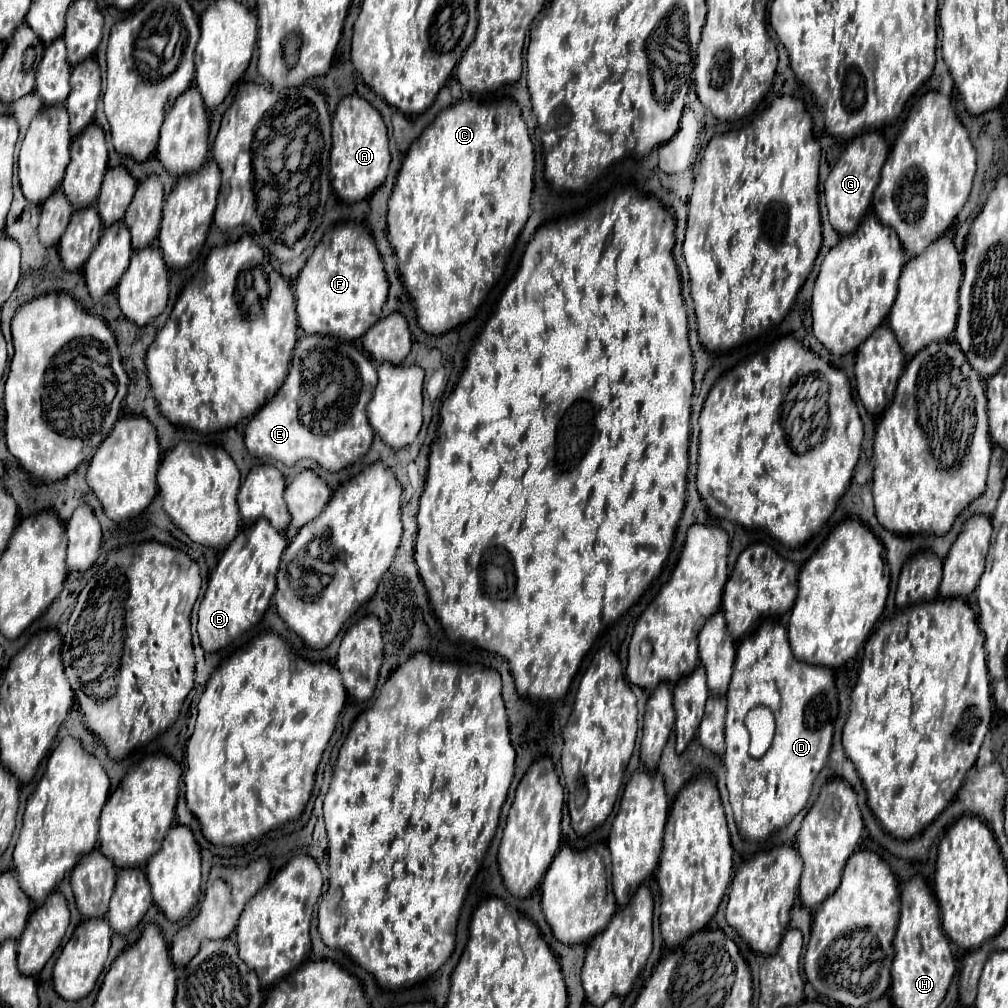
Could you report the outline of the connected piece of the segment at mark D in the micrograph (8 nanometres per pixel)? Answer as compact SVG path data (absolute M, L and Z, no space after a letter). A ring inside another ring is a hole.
M765 620L753 634L747 634L737 646L737 658L733 666L733 678L727 690L727 718L725 718L725 776L729 802L735 814L739 834L747 842L767 840L777 830L791 824L797 812L801 812L811 796L811 788L819 772L825 768L831 752L833 726L837 720L837 690L833 672L825 666L809 666L807 662L797 662L791 654L787 628L777 620ZM757 704L767 704L777 710L777 734L771 748L761 760L753 760L747 754L749 730L745 726L745 714Z

